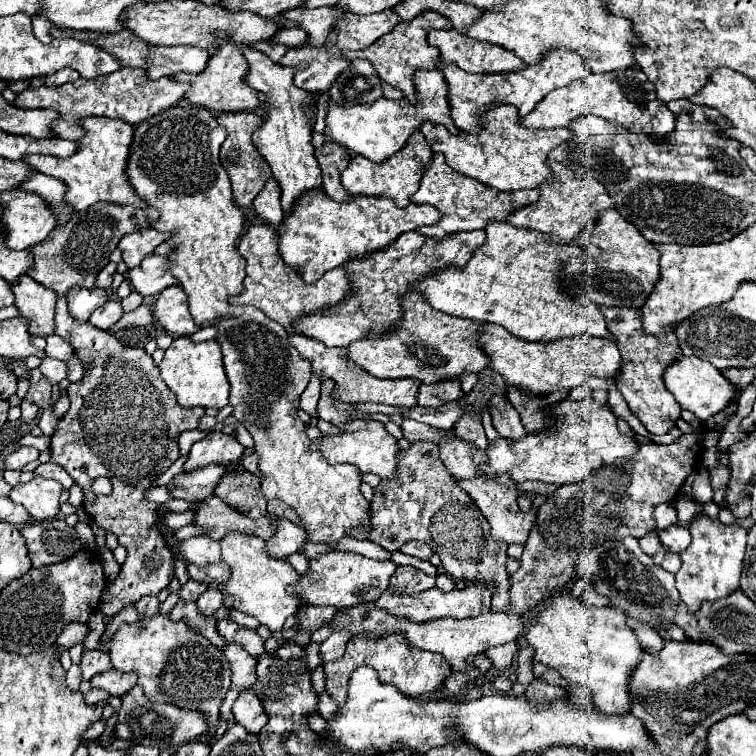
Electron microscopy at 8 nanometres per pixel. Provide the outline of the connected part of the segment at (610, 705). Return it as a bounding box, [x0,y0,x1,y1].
[525,592,643,714]

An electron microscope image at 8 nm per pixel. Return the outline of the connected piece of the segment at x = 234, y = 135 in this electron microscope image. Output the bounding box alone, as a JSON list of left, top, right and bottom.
[217,112,271,206]

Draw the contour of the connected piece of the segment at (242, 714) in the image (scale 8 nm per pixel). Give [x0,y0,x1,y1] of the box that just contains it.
[233,692,267,734]

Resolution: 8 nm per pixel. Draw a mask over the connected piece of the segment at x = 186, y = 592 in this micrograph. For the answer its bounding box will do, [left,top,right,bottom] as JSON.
[179,579,207,602]

